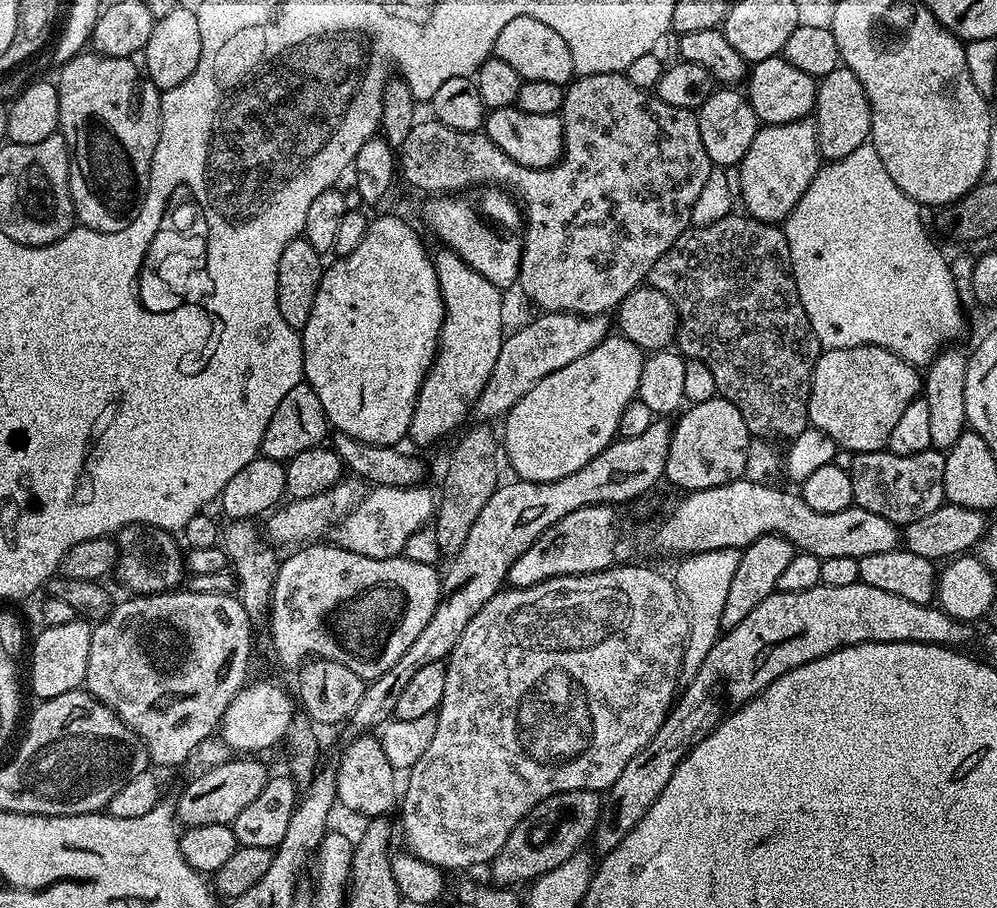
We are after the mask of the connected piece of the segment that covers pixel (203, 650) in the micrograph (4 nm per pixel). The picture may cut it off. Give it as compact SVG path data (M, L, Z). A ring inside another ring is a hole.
M173 590L158 596L133 595L128 599L132 600L121 604L119 601L108 617L93 627L83 687L131 726L144 741L153 765L180 764L219 729L226 706L230 706L249 679L254 621L239 598L227 592L194 594Z

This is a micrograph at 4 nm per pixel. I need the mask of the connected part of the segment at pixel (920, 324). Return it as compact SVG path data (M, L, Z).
M872 143L858 146L854 154L846 154L846 158L825 163L820 173L806 186L806 194L798 198L794 210L783 221L782 227L786 234L786 242L790 246L790 262L794 282L798 286L798 298L802 298L802 310L806 310L806 318L810 318L810 326L818 338L821 349L853 348L854 346L882 346L907 364L913 366L927 366L936 357L937 349L947 345L964 328L964 312L960 309L960 296L956 293L956 280L952 277L952 268L946 257L940 253L940 248L934 241L928 240L928 232L920 221L921 205L908 197L886 174L886 166L882 166L882 158L878 158L878 150L874 150Z

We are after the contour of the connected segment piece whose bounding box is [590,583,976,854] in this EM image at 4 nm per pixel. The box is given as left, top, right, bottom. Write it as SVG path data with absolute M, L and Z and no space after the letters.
M859 583L854 586L825 586L817 584L810 590L801 592L772 592L738 626L727 629L716 641L716 645L706 654L706 662L702 662L698 674L683 685L678 699L668 710L668 717L658 726L658 734L626 762L626 770L618 774L611 788L607 789L606 799L600 809L600 817L596 823L596 830L590 837L590 844L597 848L600 854L614 850L630 830L638 824L642 814L654 806L654 798L662 794L666 782L670 782L670 774L686 758L686 754L694 746L698 746L721 724L729 714L736 711L746 702L750 702L770 682L782 678L790 670L802 666L811 660L822 658L826 654L836 652L839 648L849 648L855 644L937 644L939 648L951 648L953 650L967 649L967 644L975 638L976 632L971 623L956 620L939 606L932 604L919 604L909 602L898 594L889 594L887 590L878 590L875 586L866 586Z

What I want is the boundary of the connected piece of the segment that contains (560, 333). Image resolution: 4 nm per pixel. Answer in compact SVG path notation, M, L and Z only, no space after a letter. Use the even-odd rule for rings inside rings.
M546 312L536 314L529 324L521 326L517 332L509 331L504 338L504 345L498 354L498 362L494 362L494 371L490 374L490 378L486 382L486 386L482 390L482 394L478 394L474 416L480 422L492 422L497 418L503 418L508 415L508 411L514 406L514 402L518 402L518 398L522 398L522 394L526 394L526 390L530 390L542 378L546 378L546 374L554 374L554 370L562 370L562 366L566 366L569 362L582 358L582 354L590 354L590 350L594 350L594 346L601 344L610 334L608 328L609 317L603 316L581 316L575 312Z

